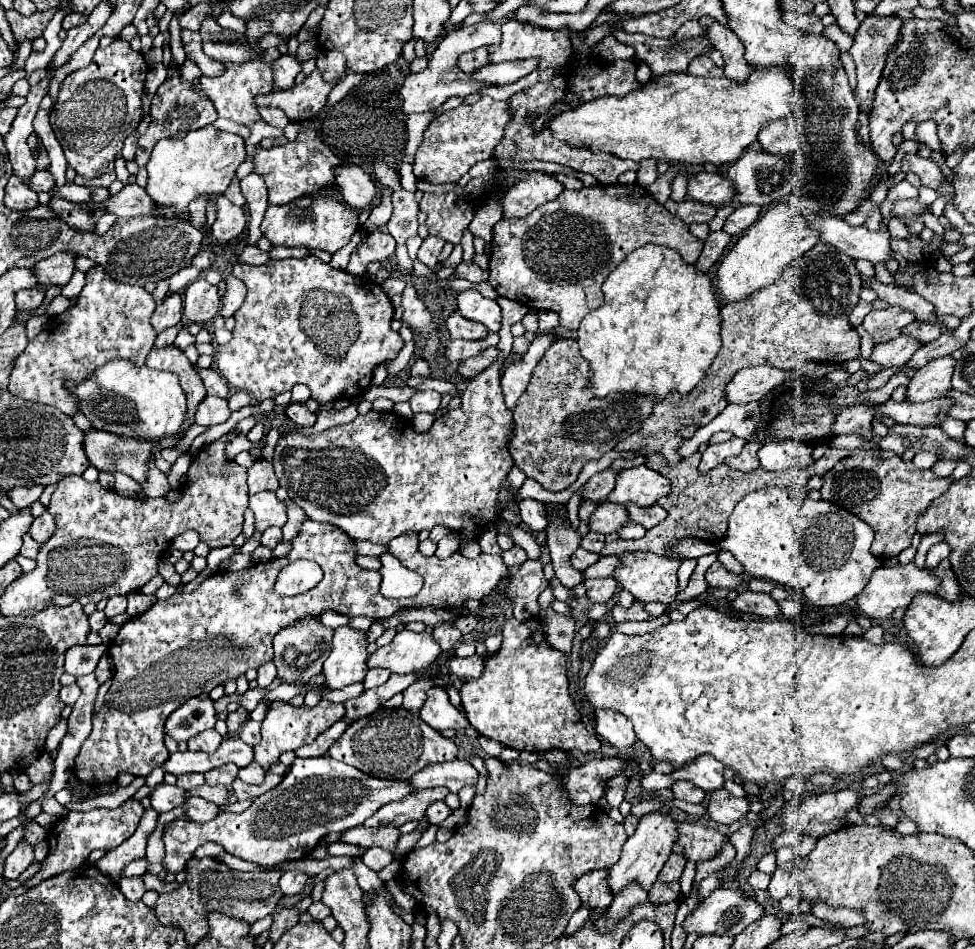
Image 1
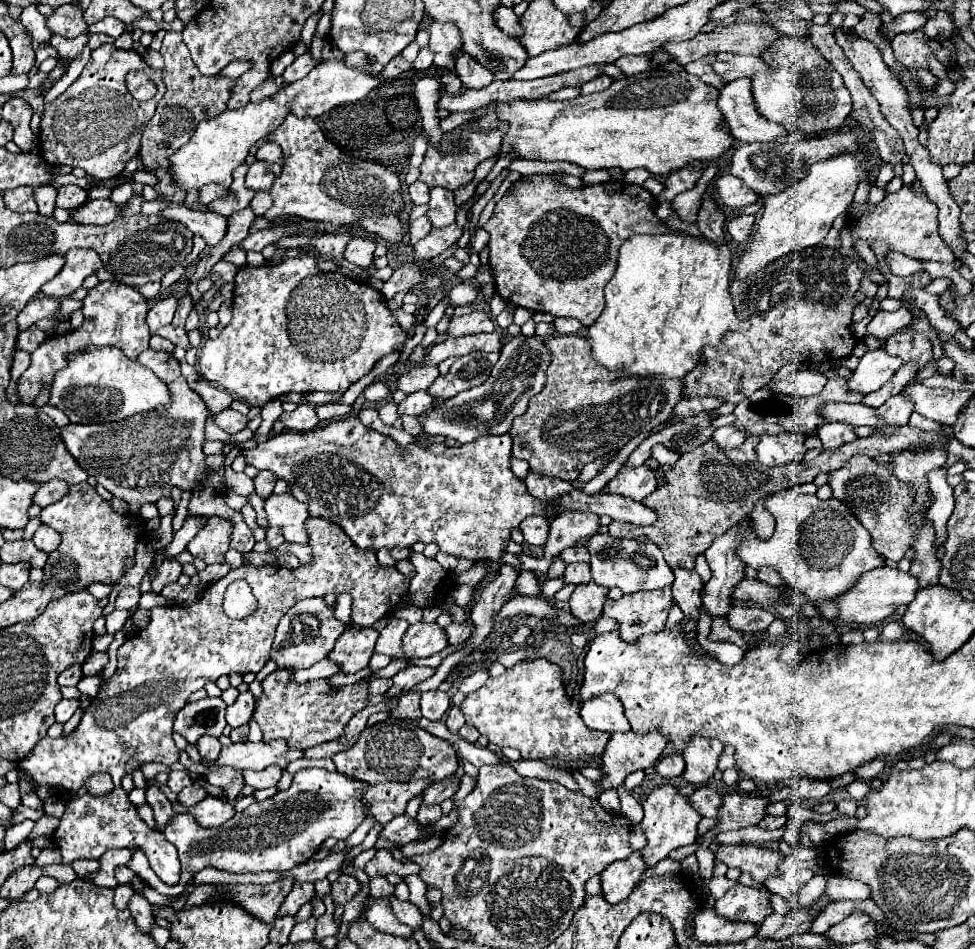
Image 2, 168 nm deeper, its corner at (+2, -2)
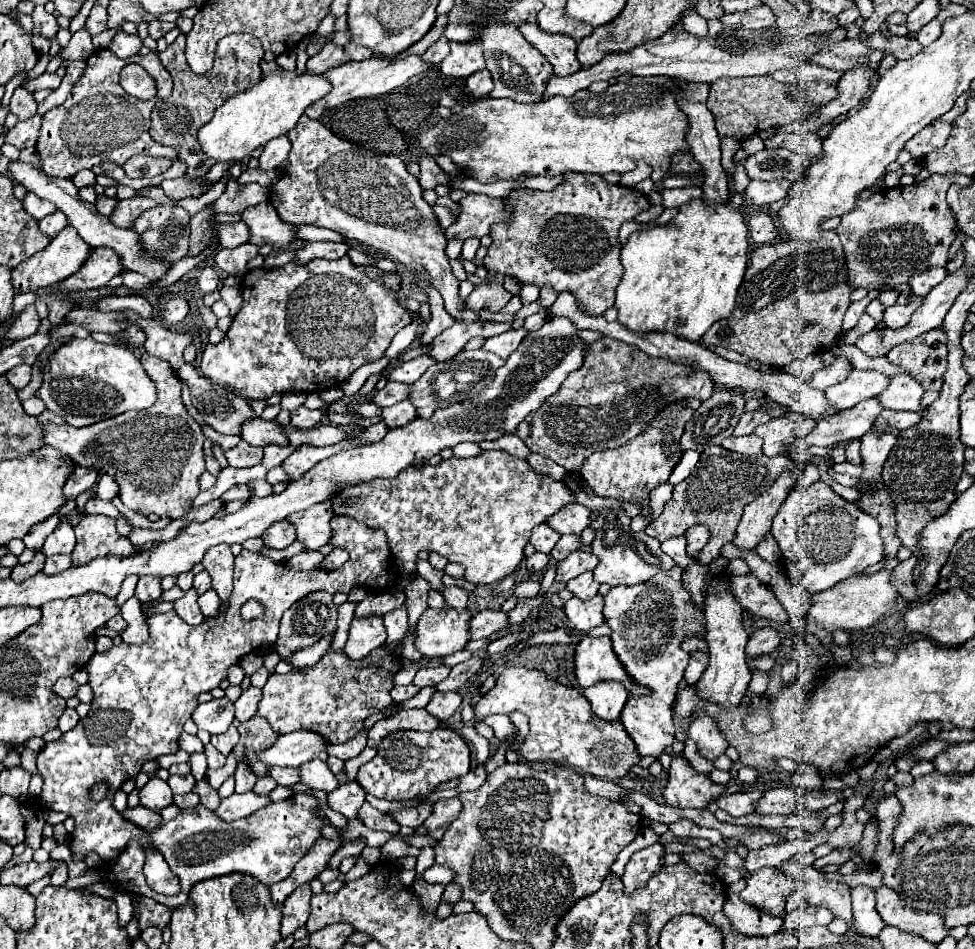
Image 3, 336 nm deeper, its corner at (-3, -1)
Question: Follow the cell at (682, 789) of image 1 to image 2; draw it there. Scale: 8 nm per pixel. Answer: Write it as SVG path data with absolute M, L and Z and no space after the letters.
M699 787L687 799L693 809L697 809L697 813L703 813L703 817L717 817L717 811L721 807L721 795L713 787Z

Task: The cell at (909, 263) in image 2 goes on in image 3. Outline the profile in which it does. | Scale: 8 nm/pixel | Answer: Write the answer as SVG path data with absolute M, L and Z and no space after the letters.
M932 268L926 272L920 272L916 276L910 278L910 286L912 286L912 294L916 296L926 296L936 284L940 284L946 278L946 270L944 268Z

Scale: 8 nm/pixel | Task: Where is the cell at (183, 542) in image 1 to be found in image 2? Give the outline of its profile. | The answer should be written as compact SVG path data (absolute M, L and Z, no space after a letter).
M167 557L165 561L163 561L163 565L159 567L159 571L157 571L157 577L153 579L153 583L151 583L151 589L153 589L153 593L161 593L161 589L165 587L165 583L171 583L171 581L177 581L179 576L181 575L181 563L175 559L175 557Z

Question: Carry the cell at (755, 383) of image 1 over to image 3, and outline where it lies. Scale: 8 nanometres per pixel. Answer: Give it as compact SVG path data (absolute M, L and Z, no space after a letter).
M834 356L830 366L822 368L814 374L814 378L810 380L810 386L818 388L818 390L826 390L826 388L846 380L846 376L850 376L852 370L854 370L854 366L850 364L850 360L846 356Z

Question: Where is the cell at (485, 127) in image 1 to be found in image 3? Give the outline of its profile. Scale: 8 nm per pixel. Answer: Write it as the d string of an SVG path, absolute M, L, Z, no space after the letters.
M422 158L420 160L420 176L418 176L422 188L436 188L438 184L450 186L450 176L442 172L442 168L436 164L434 158Z

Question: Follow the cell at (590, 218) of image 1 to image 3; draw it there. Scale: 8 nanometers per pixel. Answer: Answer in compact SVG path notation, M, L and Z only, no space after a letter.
M564 174L564 184L550 192L538 190L516 190L510 194L510 204L514 208L512 222L500 222L492 228L492 246L484 256L486 270L498 270L502 274L514 276L524 284L544 286L550 284L556 292L574 292L578 304L586 314L598 316L614 306L616 286L622 280L624 268L620 264L620 242L618 230L626 220L632 220L636 214L650 208L648 198L636 188L624 188L620 184L610 184L602 176L590 174Z

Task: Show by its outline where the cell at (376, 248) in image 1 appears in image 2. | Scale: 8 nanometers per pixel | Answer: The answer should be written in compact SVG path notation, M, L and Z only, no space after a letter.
M357 237L353 239L347 249L345 249L345 259L357 267L367 269L373 263L373 253L375 253L375 241Z

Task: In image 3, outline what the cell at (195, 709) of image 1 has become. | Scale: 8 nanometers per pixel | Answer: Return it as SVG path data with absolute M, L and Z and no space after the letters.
M226 696L218 700L214 698L206 704L200 704L192 714L192 720L198 728L208 730L210 734L222 734L234 720L234 704Z

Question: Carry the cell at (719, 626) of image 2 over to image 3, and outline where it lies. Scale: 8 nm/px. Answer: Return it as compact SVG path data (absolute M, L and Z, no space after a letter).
M760 656L758 658L747 660L747 664L749 668L757 668L761 671L771 671L774 668L775 660L770 656Z

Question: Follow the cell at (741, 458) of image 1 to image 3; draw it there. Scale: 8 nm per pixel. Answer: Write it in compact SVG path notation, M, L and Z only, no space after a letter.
M750 434L750 436L730 436L730 438L722 440L722 446L726 450L752 456L752 454L760 454L762 452L762 438L756 436L756 434Z

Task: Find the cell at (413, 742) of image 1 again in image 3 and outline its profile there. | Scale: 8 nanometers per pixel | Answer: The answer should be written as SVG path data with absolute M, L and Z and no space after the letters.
M436 728L434 732L392 732L386 736L376 752L376 756L366 762L358 770L358 784L364 788L366 794L374 794L376 798L388 800L388 802L400 802L400 800L418 800L416 806L428 798L442 782L448 782L452 778L460 778L470 770L470 748L464 742L464 738L454 732L452 728Z

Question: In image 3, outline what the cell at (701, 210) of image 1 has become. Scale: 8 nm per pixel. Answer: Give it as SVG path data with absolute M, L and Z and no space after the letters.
M766 212L752 216L748 222L748 230L750 230L752 242L762 242L762 244L770 244L780 236L778 228L774 226L774 220Z

